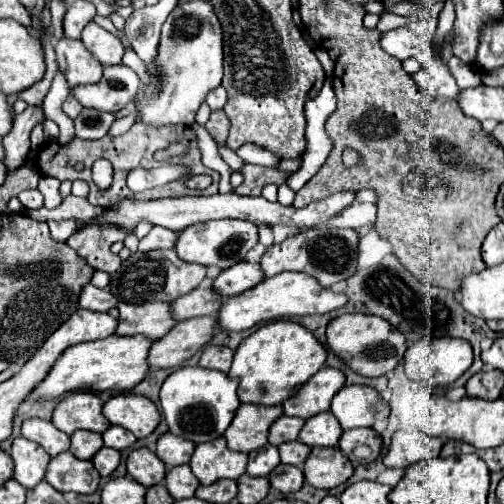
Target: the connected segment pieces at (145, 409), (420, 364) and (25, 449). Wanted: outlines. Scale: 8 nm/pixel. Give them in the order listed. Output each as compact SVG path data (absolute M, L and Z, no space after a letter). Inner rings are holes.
M133 392L117 394L109 398L103 406L103 416L111 424L131 430L135 438L149 436L161 420L157 406L147 396L133 394Z
M421 338L413 346L407 348L405 352L405 374L411 380L419 380L425 386L447 386L455 382L469 366L473 364L473 348L467 340L463 338Z
M15 438L11 446L11 458L15 460L15 474L13 478L21 482L25 488L37 486L43 476L51 456L35 442L27 438Z

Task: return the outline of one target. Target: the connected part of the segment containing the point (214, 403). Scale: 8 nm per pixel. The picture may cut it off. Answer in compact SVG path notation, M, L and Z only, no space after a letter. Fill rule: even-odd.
M183 366L171 372L159 392L159 402L169 424L169 432L191 440L193 444L211 442L223 436L241 404L237 398L237 386L237 378L231 378L219 370L205 370L201 366Z

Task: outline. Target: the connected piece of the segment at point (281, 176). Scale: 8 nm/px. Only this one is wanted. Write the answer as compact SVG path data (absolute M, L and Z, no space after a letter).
M243 164L241 174L243 184L235 192L243 196L259 196L265 184L281 184L281 180L285 180L285 172L281 172L279 168L265 168L255 164Z

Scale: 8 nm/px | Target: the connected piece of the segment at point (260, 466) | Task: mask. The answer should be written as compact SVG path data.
M267 444L261 450L249 454L249 464L247 464L247 474L249 476L269 476L271 470L279 464L279 452L277 446Z

